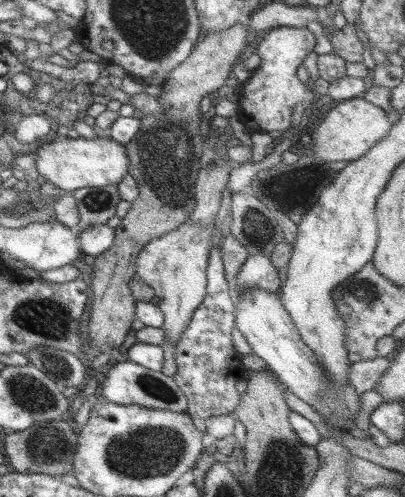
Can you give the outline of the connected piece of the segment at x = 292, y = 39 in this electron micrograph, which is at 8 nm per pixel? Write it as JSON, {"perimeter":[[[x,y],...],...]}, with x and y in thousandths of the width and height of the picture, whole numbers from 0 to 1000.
{"perimeter":[[[714,52],[667,60],[637,87],[630,107],[642,115],[642,129],[607,165],[595,165],[598,177],[585,187],[585,233],[602,247],[607,262],[622,260],[642,268],[711,264],[721,256],[721,223],[731,207],[751,205],[760,215],[780,203],[785,191],[765,183],[731,151],[736,133],[748,127],[760,107],[775,103],[778,89],[778,70],[756,56]]]}

